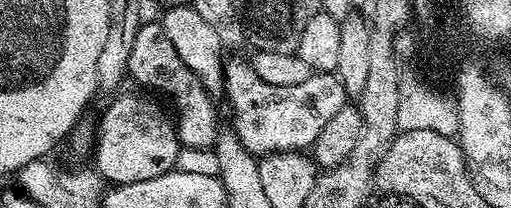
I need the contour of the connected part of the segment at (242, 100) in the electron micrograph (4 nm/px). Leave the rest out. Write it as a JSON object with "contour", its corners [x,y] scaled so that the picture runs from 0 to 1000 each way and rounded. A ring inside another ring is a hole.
{"contour":[[[452,284],[438,313],[434,442],[446,457],[454,514],[464,668],[501,760],[528,731],[609,716],[638,587],[685,481],[656,346],[614,346],[599,394],[583,394],[583,413],[528,413],[528,394],[505,375],[499,303]]]}

